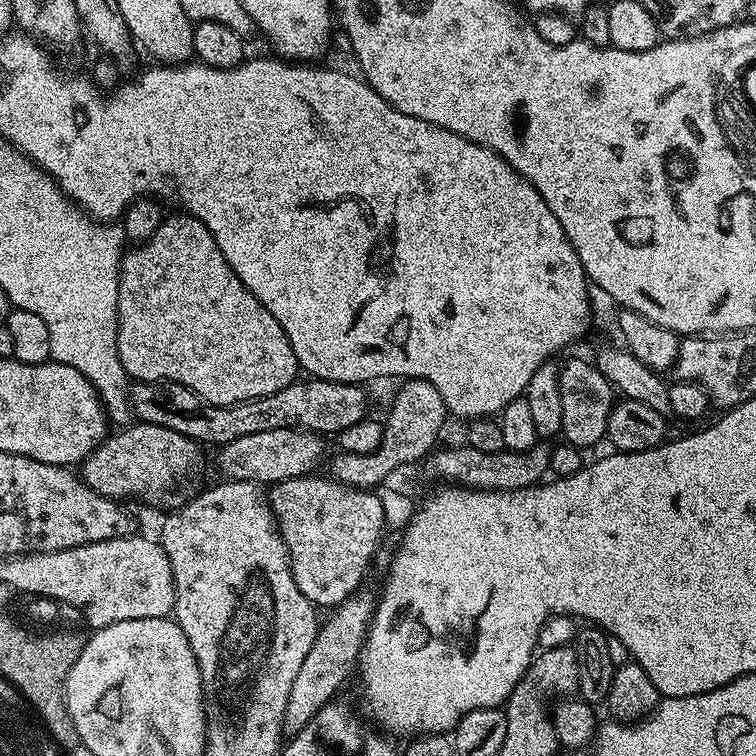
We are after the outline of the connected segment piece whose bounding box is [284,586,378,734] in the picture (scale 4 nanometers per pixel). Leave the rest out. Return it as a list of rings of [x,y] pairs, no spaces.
[[[368,586],[361,587],[359,590],[347,596],[341,604],[327,613],[328,621],[321,623],[316,630],[314,646],[310,646],[310,654],[302,658],[302,666],[298,669],[298,674],[294,677],[294,686],[290,686],[290,698],[286,702],[286,714],[284,715],[284,731],[288,734],[301,732],[310,722],[310,718],[322,708],[331,703],[336,691],[344,684],[344,679],[348,676],[348,671],[353,671],[360,657],[360,650],[364,645],[364,639],[368,633],[368,624],[372,621],[372,615],[376,609],[378,596],[375,591],[371,592]]]

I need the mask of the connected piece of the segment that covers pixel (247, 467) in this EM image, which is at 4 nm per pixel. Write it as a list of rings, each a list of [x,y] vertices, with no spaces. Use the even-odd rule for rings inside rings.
[[[298,428],[262,430],[262,434],[245,434],[229,444],[219,445],[216,468],[224,480],[248,480],[252,484],[271,486],[291,476],[306,476],[317,471],[325,459],[323,435],[301,432]]]

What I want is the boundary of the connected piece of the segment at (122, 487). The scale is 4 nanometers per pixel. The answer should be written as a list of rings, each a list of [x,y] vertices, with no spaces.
[[[132,422],[105,436],[103,442],[79,465],[80,479],[103,496],[123,501],[123,496],[137,496],[163,510],[175,510],[201,491],[204,452],[197,441],[166,426]]]

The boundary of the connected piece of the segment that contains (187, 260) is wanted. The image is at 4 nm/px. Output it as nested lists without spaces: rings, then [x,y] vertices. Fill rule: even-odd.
[[[176,214],[161,219],[158,230],[148,240],[137,243],[129,247],[124,255],[120,257],[120,281],[118,282],[118,328],[116,330],[116,346],[118,348],[118,358],[122,366],[127,370],[129,377],[136,382],[167,382],[173,380],[182,386],[186,386],[192,392],[198,393],[206,402],[211,404],[240,404],[244,400],[253,400],[274,394],[286,386],[290,386],[297,379],[298,365],[296,355],[282,330],[278,326],[278,321],[274,319],[274,314],[246,290],[246,286],[230,270],[222,250],[218,250],[218,242],[206,230],[206,226],[196,216],[187,214]]]

